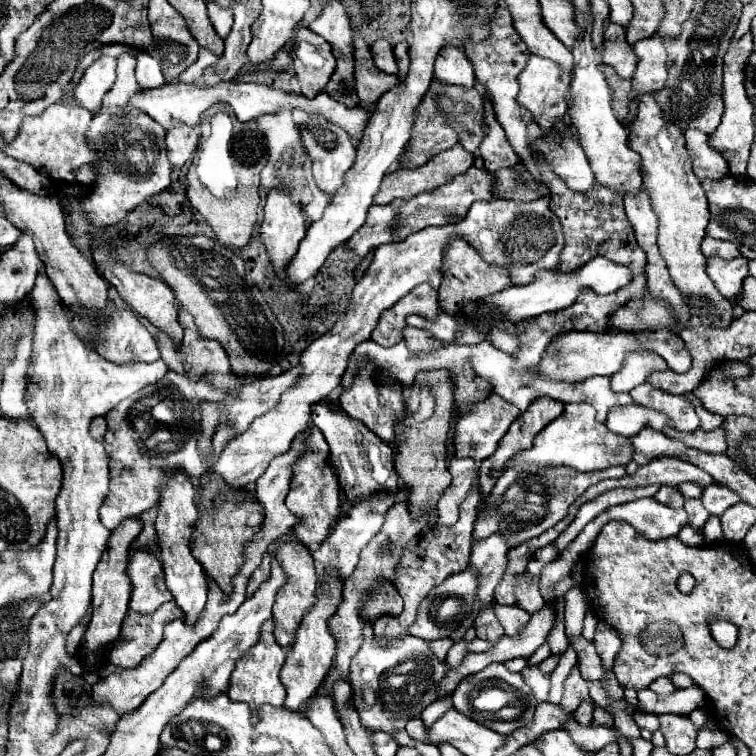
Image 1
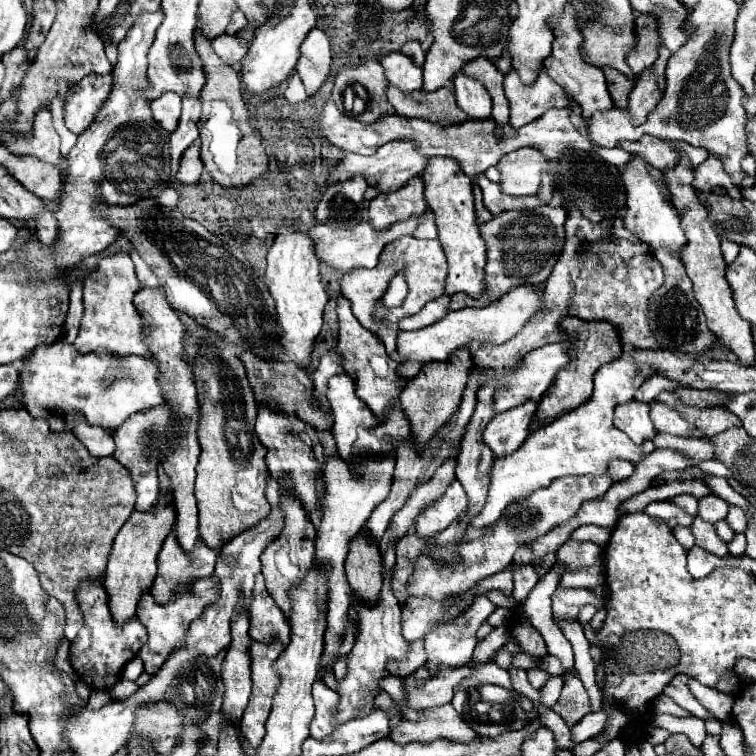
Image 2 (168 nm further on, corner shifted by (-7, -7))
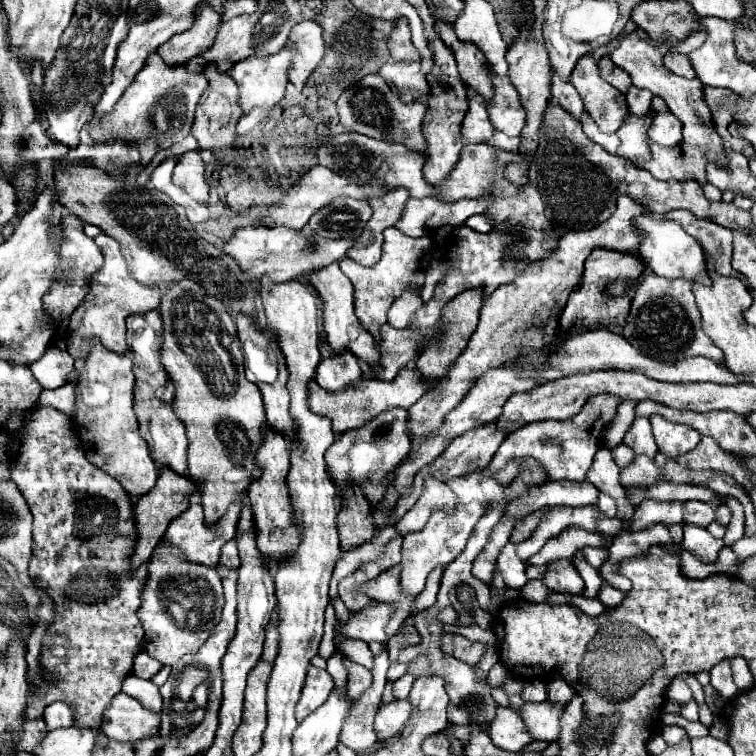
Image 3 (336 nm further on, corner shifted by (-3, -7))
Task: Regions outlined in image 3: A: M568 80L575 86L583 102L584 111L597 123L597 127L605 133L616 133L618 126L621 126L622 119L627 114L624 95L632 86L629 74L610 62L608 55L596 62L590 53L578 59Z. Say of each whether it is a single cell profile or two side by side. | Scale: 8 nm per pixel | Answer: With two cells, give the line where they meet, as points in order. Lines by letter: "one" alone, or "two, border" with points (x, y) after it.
A: two, border (597, 62), (600, 75), (623, 95)

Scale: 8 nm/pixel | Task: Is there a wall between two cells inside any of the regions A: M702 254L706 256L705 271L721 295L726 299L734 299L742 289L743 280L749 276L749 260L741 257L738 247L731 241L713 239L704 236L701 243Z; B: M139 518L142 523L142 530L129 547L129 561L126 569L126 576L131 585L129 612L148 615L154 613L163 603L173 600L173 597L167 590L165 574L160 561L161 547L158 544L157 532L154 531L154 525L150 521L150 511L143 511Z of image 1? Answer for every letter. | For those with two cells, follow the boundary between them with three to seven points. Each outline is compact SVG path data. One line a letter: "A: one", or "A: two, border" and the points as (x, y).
A: two, border (740, 256), (729, 259), (721, 258), (717, 255), (706, 257)
B: two, border (129, 556), (135, 550), (145, 549), (159, 559)

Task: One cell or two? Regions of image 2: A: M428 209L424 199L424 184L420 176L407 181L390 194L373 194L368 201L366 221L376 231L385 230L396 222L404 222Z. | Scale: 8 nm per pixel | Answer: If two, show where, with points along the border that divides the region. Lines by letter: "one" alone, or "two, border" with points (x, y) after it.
A: one

